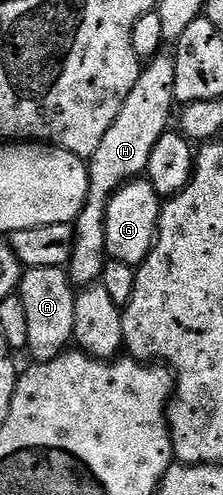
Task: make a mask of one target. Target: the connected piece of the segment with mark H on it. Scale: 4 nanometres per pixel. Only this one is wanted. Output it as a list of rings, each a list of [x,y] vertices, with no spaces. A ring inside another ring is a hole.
[[[171,54],[154,56],[146,67],[140,71],[137,78],[137,86],[133,86],[133,90],[129,90],[129,98],[125,98],[125,106],[121,106],[121,114],[117,114],[117,118],[113,122],[113,126],[109,126],[109,131],[105,134],[105,138],[101,138],[101,146],[97,146],[97,150],[89,158],[87,201],[79,217],[73,221],[75,226],[75,245],[73,246],[73,254],[71,255],[71,263],[69,265],[69,275],[72,284],[86,286],[96,283],[102,277],[107,250],[105,246],[105,226],[103,225],[105,214],[107,213],[107,204],[111,201],[111,195],[119,189],[119,185],[142,177],[146,173],[149,166],[149,158],[153,153],[153,148],[157,145],[157,140],[169,130],[170,124],[167,123],[170,120],[172,123],[173,120],[171,107],[176,107],[176,104],[175,57]]]

